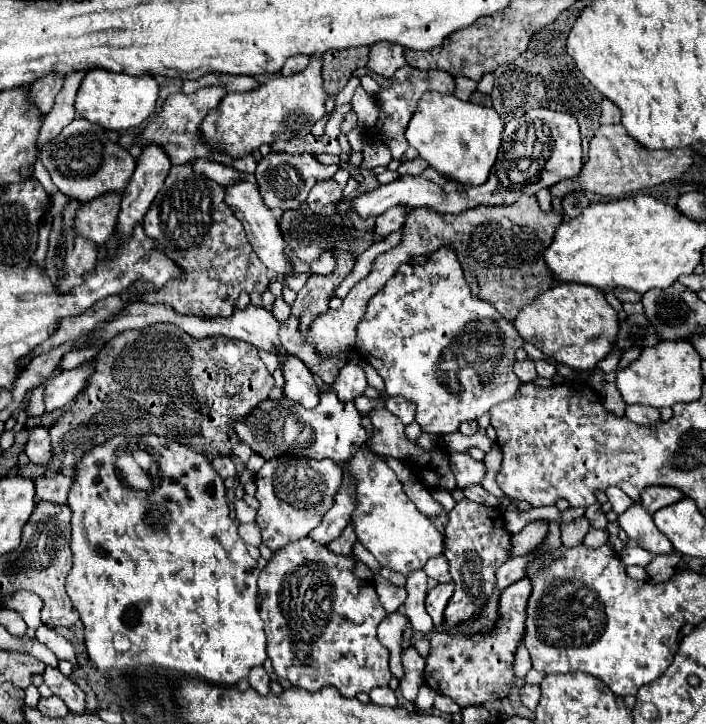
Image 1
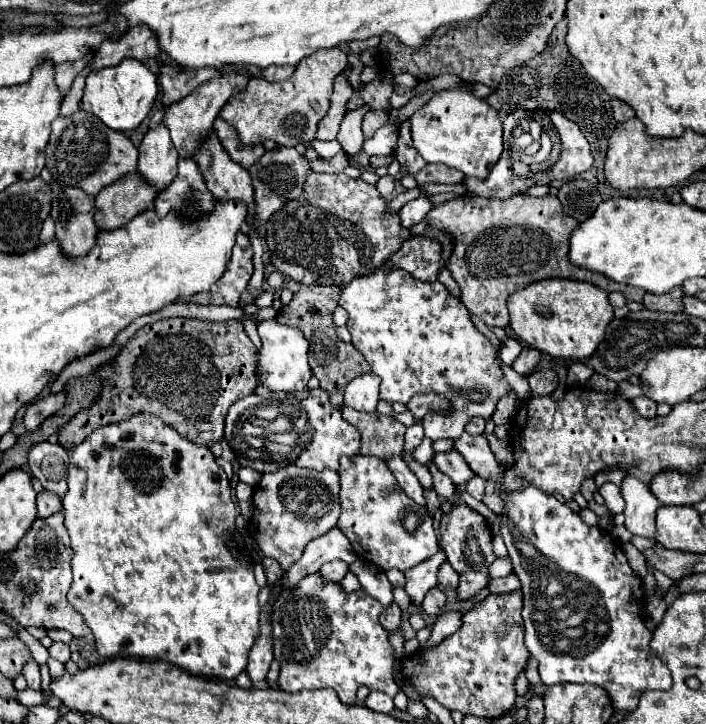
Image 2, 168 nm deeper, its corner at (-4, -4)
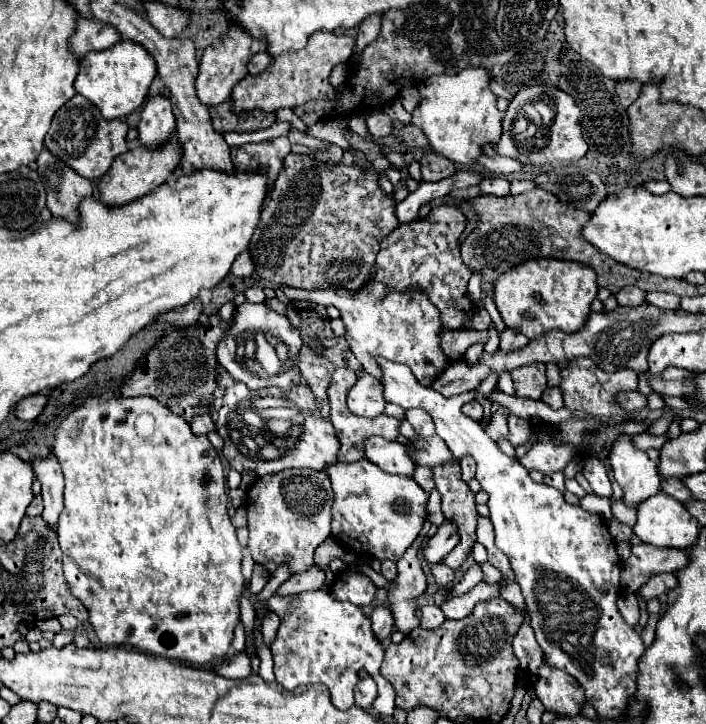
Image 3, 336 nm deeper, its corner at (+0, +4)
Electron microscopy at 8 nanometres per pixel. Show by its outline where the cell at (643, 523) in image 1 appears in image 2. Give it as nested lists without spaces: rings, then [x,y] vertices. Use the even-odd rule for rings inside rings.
[[[627,475],[621,483],[621,495],[627,503],[625,507],[625,527],[633,535],[641,537],[655,537],[655,511],[659,509],[657,497],[651,493],[649,485],[635,475]]]

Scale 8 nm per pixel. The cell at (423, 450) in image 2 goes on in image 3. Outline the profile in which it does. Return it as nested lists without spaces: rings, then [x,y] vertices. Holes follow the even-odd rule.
[[[371,437],[365,443],[365,457],[387,473],[413,477],[415,463],[409,449],[399,441],[387,441],[383,437]]]

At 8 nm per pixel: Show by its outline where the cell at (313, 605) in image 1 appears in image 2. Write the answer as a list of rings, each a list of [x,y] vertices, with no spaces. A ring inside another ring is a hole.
[[[319,573],[307,575],[303,583],[295,589],[283,591],[281,597],[275,601],[275,659],[281,663],[281,673],[277,679],[279,689],[287,693],[297,693],[303,689],[323,689],[331,687],[337,691],[339,699],[345,705],[357,703],[357,689],[367,685],[369,689],[383,691],[391,697],[397,695],[399,687],[393,681],[393,665],[395,655],[389,643],[389,633],[379,625],[379,615],[383,607],[373,597],[365,595],[363,589],[345,595],[341,585],[325,583]]]

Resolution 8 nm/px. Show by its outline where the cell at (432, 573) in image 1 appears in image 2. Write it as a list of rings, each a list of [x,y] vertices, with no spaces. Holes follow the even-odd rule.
[[[443,563],[439,567],[437,579],[439,579],[439,585],[443,585],[445,589],[457,589],[457,585],[459,585],[459,575],[449,563]]]

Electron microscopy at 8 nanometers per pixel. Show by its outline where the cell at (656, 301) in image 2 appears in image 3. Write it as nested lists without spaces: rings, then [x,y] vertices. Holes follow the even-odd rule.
[[[623,287],[623,291],[617,293],[617,301],[619,305],[627,305],[627,307],[637,307],[645,303],[645,291],[641,291],[639,287]]]

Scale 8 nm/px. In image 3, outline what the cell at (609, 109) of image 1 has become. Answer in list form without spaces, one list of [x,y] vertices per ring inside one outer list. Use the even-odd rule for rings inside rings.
[[[619,81],[619,83],[615,85],[615,91],[617,91],[619,99],[621,99],[621,105],[623,105],[623,107],[629,107],[629,105],[639,97],[639,93],[641,93],[641,83]]]

